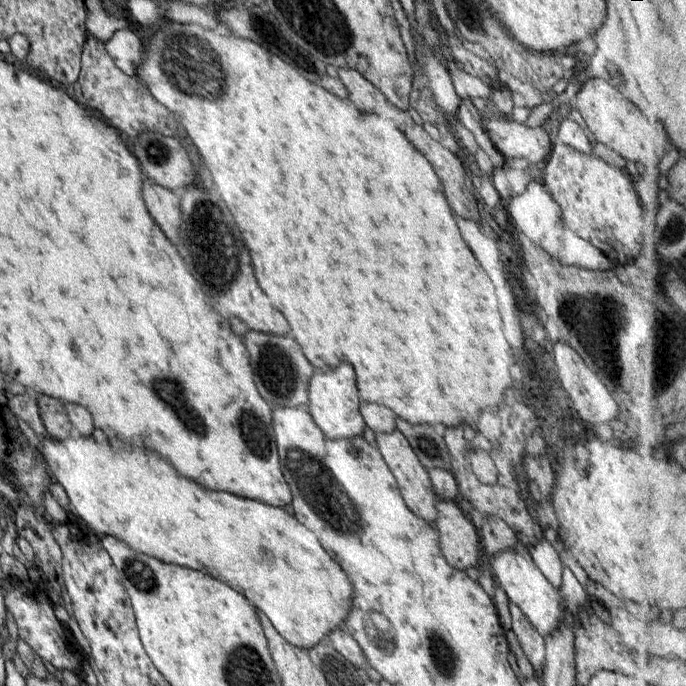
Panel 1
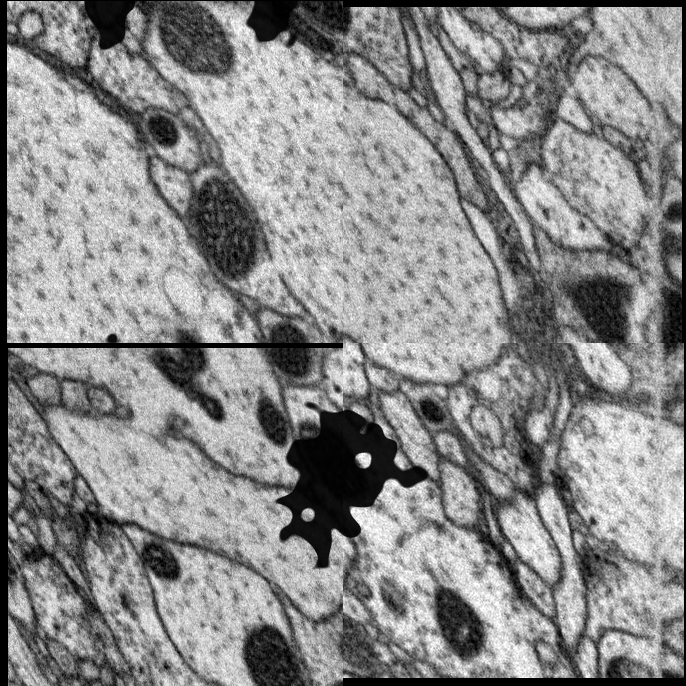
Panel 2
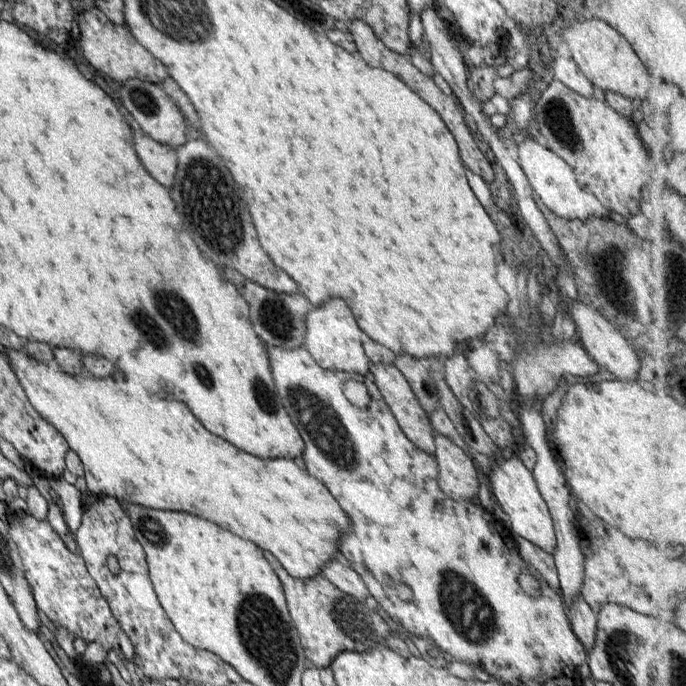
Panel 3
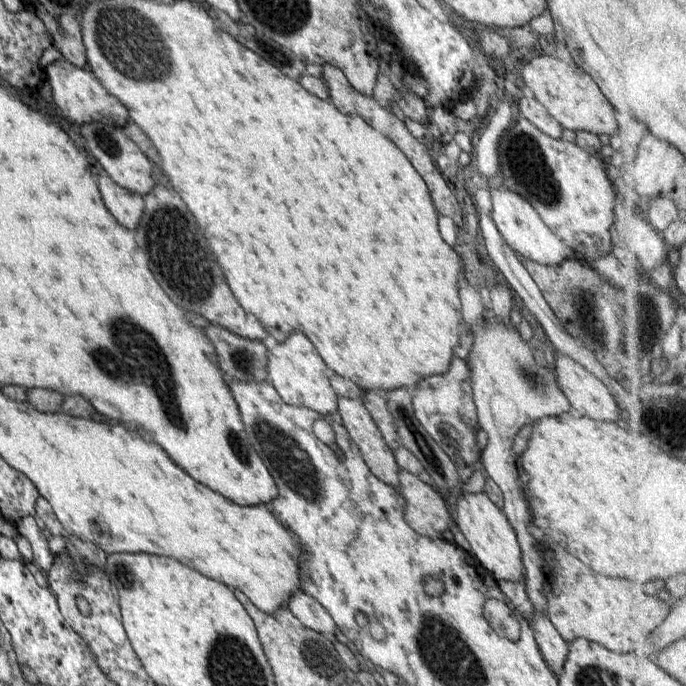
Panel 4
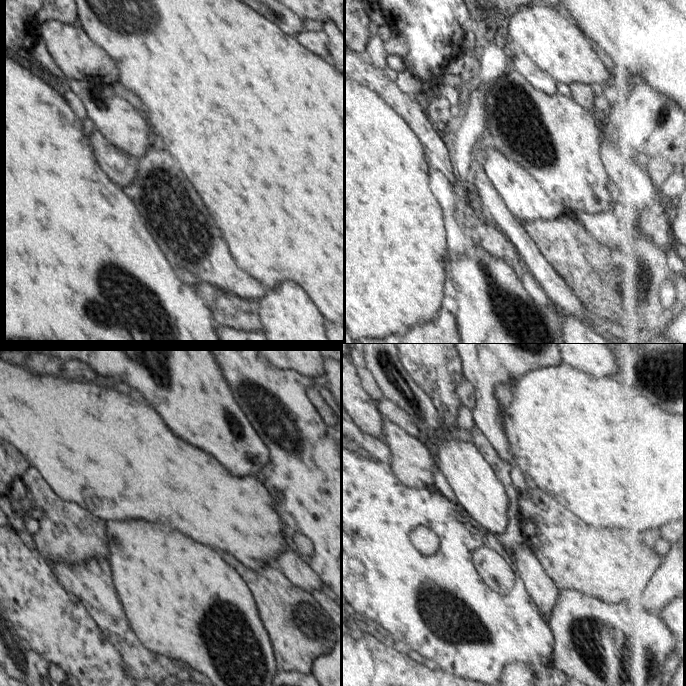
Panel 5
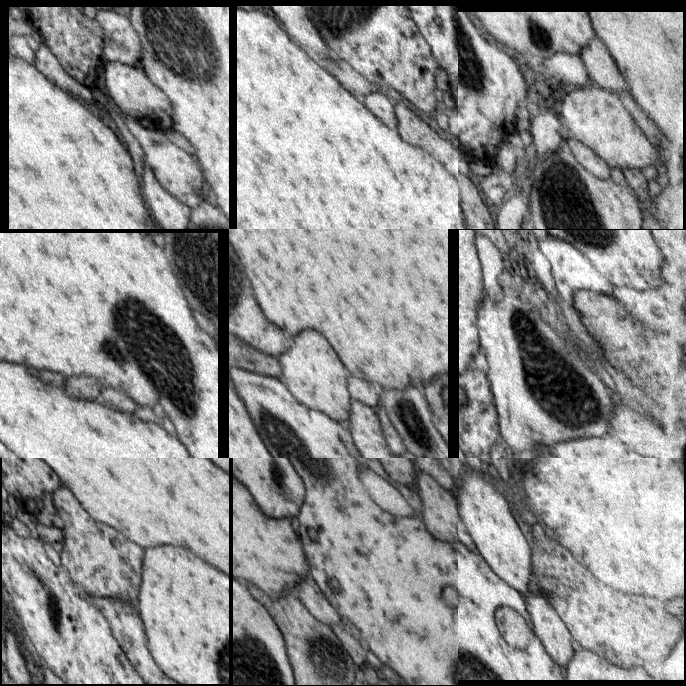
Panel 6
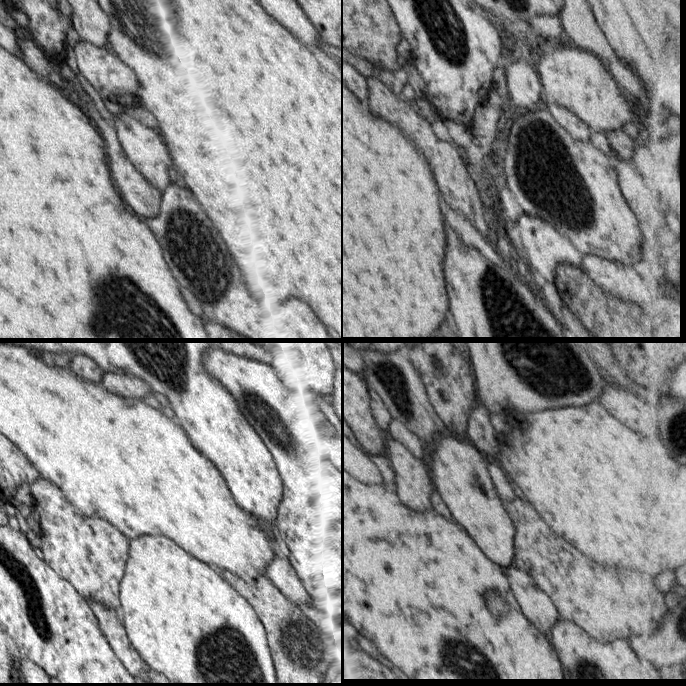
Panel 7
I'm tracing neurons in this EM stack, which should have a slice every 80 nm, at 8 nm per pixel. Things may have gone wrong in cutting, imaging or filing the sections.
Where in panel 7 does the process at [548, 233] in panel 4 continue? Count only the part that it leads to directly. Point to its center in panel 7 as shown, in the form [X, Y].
[547, 249]

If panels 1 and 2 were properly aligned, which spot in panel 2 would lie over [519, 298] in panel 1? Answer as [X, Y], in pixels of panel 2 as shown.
[525, 279]

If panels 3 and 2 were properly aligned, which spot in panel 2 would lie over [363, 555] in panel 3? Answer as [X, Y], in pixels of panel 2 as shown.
[358, 573]

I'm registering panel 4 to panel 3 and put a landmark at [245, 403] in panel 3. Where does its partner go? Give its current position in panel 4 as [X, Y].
[220, 447]

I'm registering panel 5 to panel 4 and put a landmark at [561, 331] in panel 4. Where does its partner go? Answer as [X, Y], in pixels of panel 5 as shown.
[558, 285]

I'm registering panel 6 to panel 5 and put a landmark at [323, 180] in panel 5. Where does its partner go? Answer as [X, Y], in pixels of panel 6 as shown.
[360, 239]

